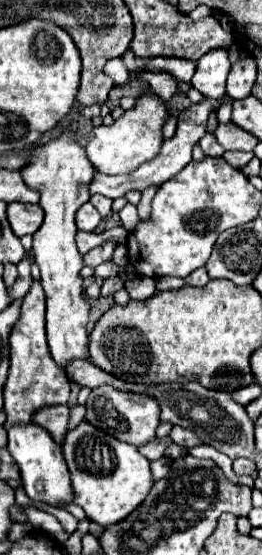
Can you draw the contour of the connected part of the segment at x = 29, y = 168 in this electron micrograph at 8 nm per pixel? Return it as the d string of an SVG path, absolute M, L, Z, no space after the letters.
M66 129L60 137L50 139L44 147L32 155L30 163L22 169L22 179L28 187L34 187L40 193L38 205L44 209L44 223L34 233L34 257L36 265L42 271L42 289L46 295L46 333L48 333L48 347L54 361L64 369L72 359L86 359L88 357L88 309L90 303L84 297L80 269L84 267L82 255L76 249L74 235L76 223L74 215L84 205L90 195L86 187L92 179L92 163L86 157L86 151L78 145L74 131Z

